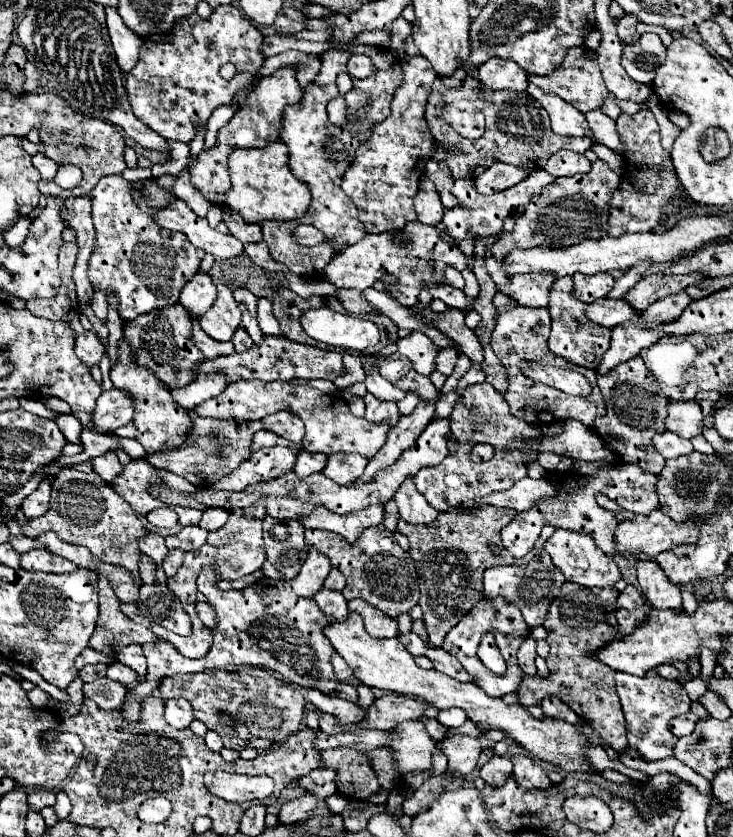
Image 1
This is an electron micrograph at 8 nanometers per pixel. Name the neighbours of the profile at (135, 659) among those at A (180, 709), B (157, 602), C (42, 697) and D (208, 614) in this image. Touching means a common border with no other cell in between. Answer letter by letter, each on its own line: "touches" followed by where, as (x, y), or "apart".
A: apart
B: apart
C: apart
D: apart

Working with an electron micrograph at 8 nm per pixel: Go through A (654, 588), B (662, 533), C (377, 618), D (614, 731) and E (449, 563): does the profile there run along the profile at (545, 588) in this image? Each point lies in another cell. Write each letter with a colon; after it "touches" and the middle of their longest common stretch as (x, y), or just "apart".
A: apart
B: apart
C: apart
D: touches (552, 602)
E: touches (483, 576)

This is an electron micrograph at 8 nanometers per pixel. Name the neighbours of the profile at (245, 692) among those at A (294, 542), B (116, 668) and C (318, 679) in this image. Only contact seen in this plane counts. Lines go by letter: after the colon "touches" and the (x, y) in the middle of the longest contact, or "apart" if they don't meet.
A: apart
B: apart
C: touches (228, 669)

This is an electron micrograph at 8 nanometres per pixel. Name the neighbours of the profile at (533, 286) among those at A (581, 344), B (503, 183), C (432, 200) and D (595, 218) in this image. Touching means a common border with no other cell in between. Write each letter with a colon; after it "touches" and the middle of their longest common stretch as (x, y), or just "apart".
A: touches (548, 292)
B: apart
C: apart
D: touches (504, 284)

